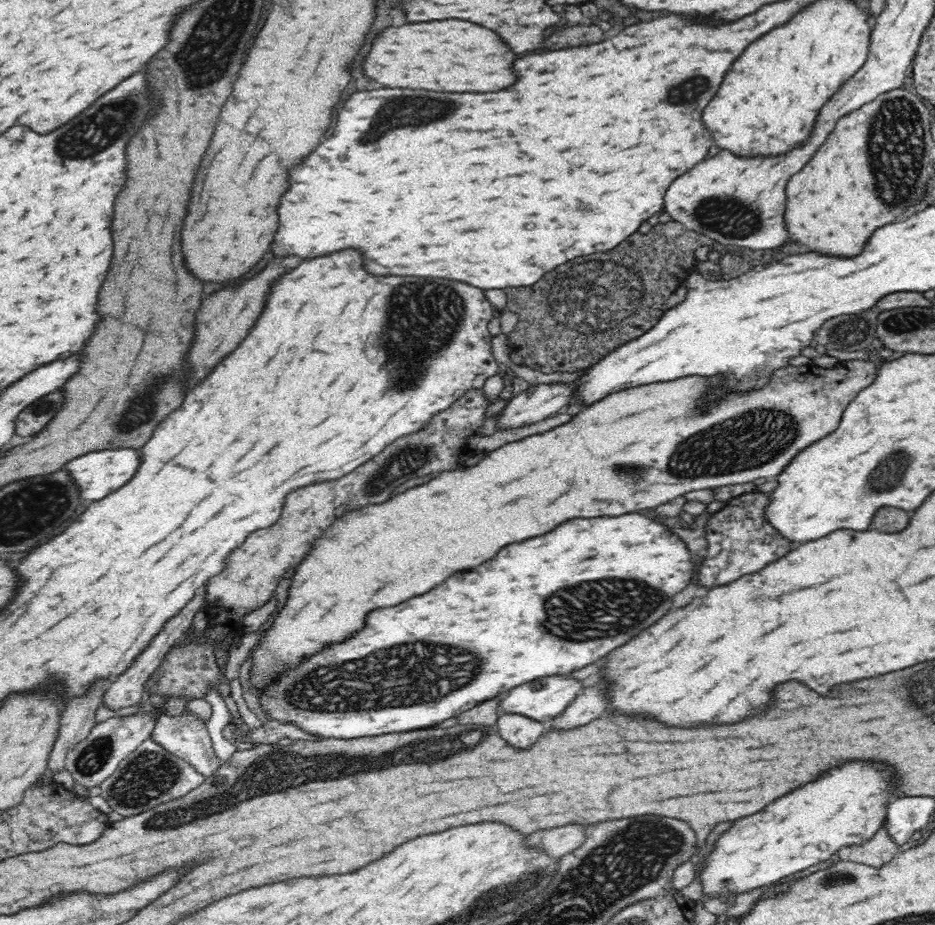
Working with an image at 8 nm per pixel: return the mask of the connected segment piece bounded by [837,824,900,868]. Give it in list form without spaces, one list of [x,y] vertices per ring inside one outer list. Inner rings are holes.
[[[884,824],[868,842],[854,844],[854,846],[842,846],[837,854],[840,861],[854,861],[880,868],[900,852],[898,851],[898,844],[893,841]]]

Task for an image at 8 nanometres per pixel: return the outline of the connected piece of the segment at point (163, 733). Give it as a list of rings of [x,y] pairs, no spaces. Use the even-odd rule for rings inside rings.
[[[182,712],[178,716],[159,713],[150,737],[166,751],[186,760],[205,778],[210,778],[220,768],[221,761],[215,756],[212,740],[208,735],[208,729],[206,729],[206,721],[192,712]]]

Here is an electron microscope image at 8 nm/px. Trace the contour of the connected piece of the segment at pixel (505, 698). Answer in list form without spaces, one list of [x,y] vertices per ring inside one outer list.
[[[546,676],[526,682],[501,696],[498,716],[508,713],[520,714],[548,725],[552,718],[560,716],[562,710],[580,692],[580,680],[572,676]]]

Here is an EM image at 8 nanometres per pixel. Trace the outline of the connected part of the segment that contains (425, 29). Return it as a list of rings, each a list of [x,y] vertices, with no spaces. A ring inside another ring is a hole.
[[[442,20],[442,22],[420,22],[404,24],[400,28],[386,28],[372,42],[368,56],[364,58],[362,70],[374,82],[390,88],[410,88],[410,90],[434,90],[434,92],[498,92],[510,82],[514,82],[512,62],[516,54],[494,34],[492,30],[480,28],[472,22],[462,20]]]

